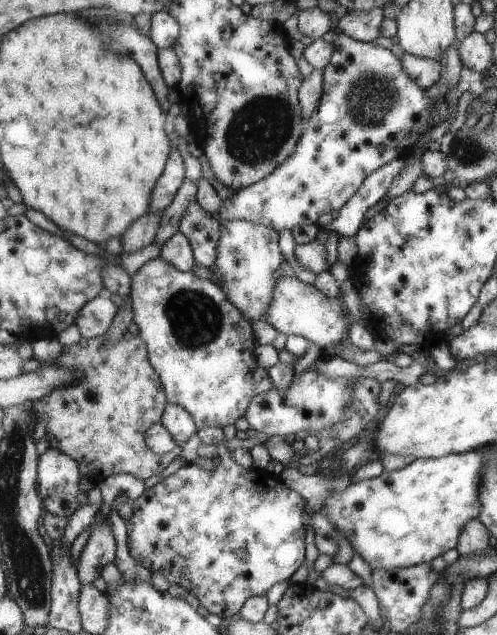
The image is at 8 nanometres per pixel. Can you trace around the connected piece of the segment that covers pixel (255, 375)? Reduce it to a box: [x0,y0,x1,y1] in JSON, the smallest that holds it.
[129,257,273,429]

